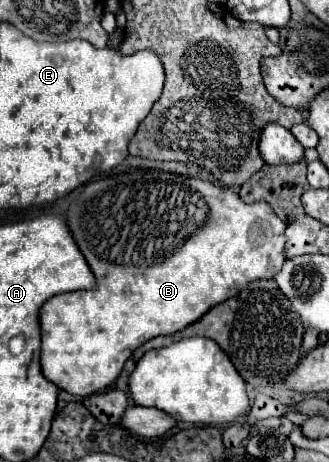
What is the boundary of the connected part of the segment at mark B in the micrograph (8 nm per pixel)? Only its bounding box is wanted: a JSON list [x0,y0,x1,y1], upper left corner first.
[40,168,286,396]

